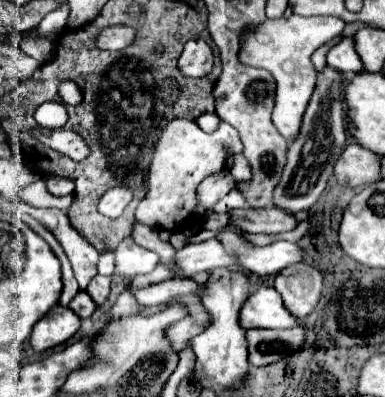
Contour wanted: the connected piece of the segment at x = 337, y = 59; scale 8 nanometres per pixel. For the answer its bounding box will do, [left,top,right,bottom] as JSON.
[326,37,362,73]

